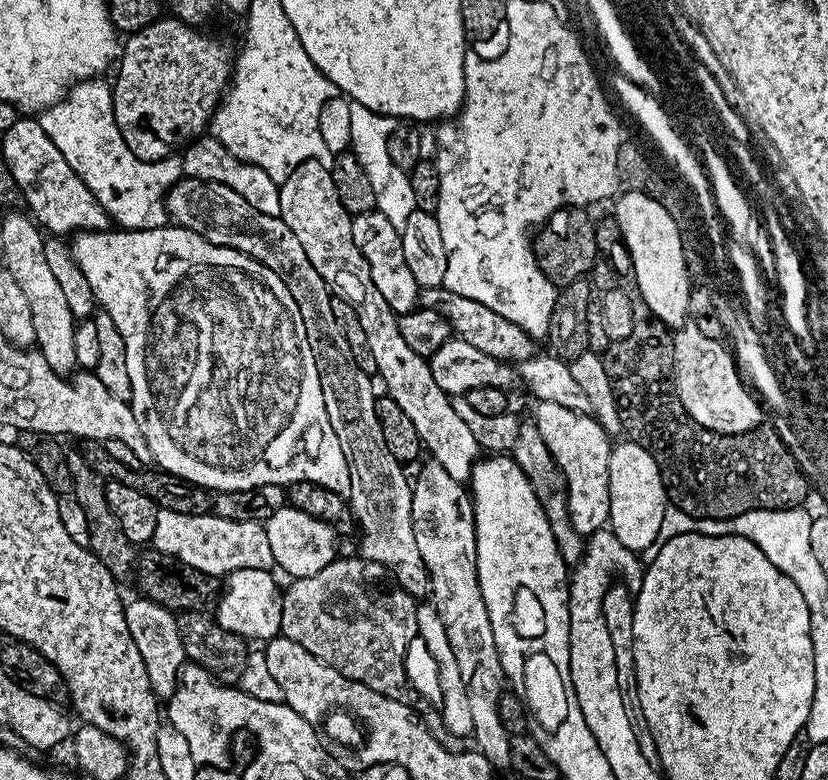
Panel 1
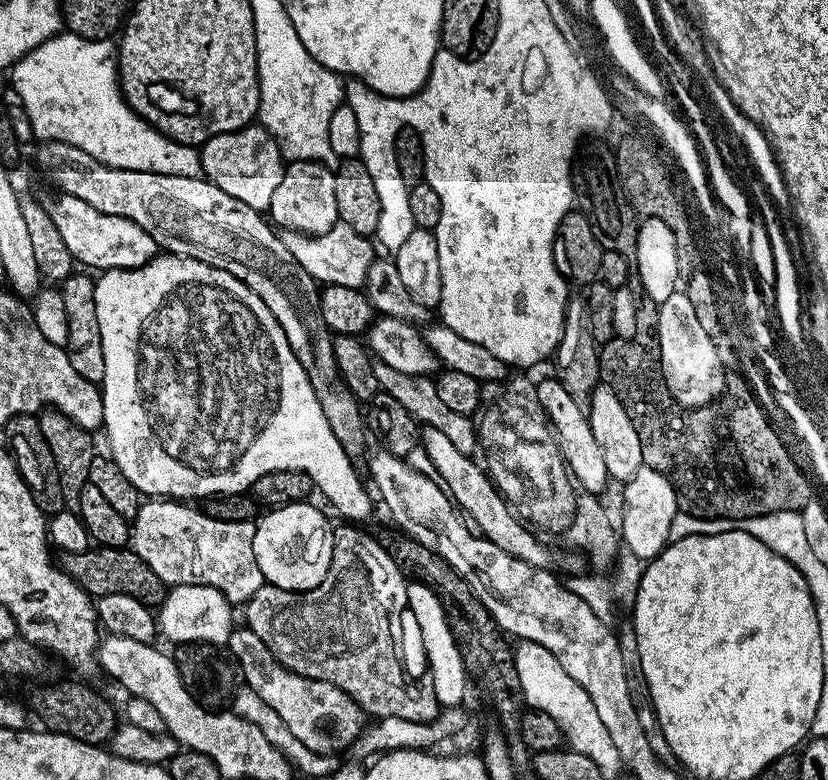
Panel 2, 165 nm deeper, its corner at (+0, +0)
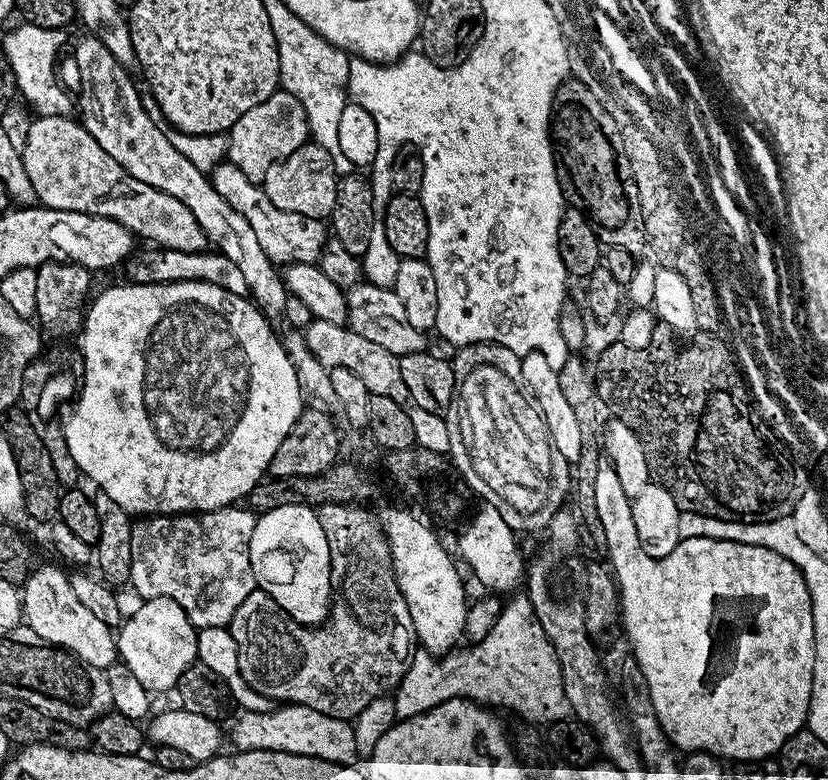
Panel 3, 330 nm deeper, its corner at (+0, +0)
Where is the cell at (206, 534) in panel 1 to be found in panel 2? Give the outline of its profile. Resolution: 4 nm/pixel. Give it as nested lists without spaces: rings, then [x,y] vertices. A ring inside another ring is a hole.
[[[148,498],[141,503],[137,514],[130,520],[130,547],[133,552],[158,574],[165,586],[201,584],[218,590],[233,606],[247,605],[251,596],[266,583],[262,570],[258,570],[258,558],[254,558],[254,534],[256,524],[246,522],[218,522],[199,507],[187,508],[187,503],[172,498]]]

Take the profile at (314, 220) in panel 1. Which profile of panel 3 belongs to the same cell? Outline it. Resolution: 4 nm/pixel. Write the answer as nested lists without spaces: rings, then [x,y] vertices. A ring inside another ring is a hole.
[[[315,142],[304,144],[294,154],[280,160],[270,170],[266,170],[262,181],[263,190],[278,210],[290,210],[290,214],[302,214],[306,218],[324,220],[331,217],[336,197],[338,169],[322,146]]]

